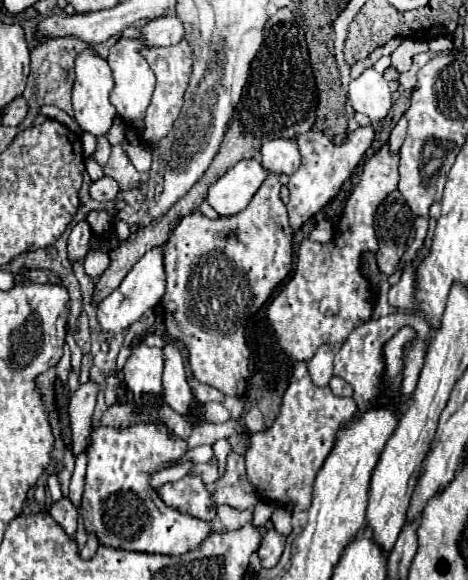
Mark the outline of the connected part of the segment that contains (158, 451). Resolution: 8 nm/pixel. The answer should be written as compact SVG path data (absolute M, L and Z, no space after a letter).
M163 421L159 425L153 423L137 423L129 427L95 427L91 429L91 443L87 447L87 473L85 487L81 497L81 515L85 523L85 531L93 533L99 545L137 551L137 553L159 553L159 555L183 555L191 551L195 545L201 545L205 535L209 535L211 525L195 519L191 515L179 513L173 507L167 507L159 493L149 485L153 473L171 467L187 453L187 441L177 437Z

